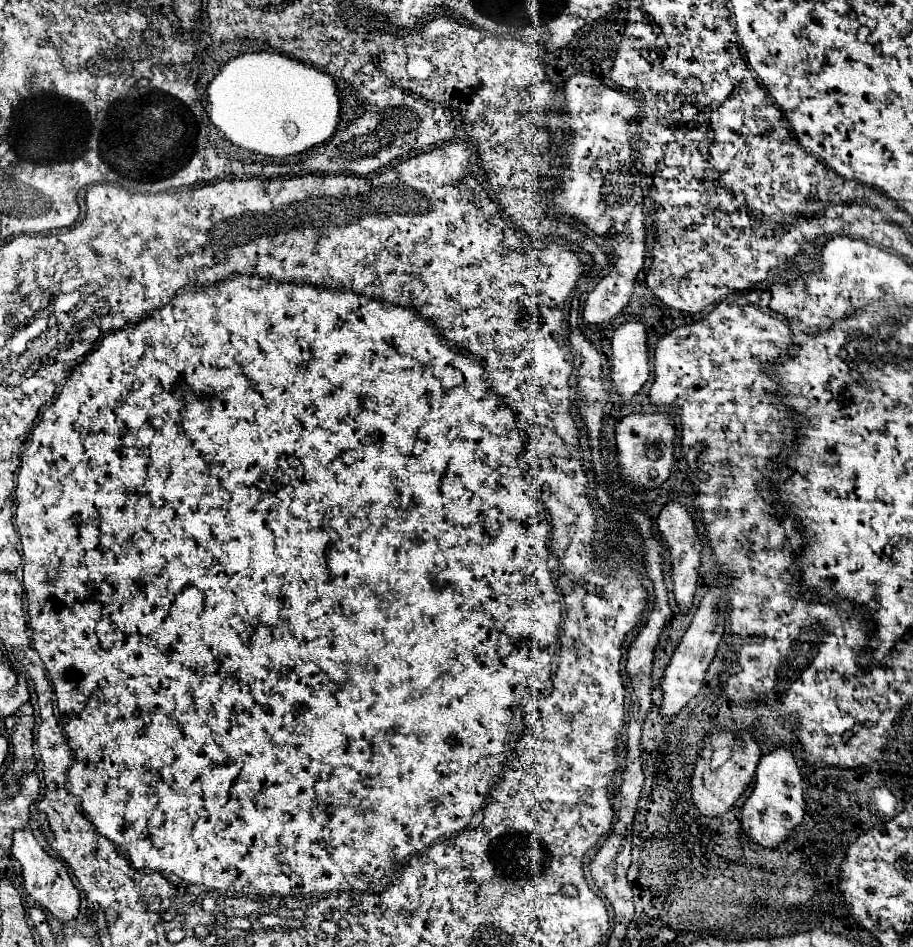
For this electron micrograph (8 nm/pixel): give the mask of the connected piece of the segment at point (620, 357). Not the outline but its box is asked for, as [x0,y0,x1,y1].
[610,318,650,404]

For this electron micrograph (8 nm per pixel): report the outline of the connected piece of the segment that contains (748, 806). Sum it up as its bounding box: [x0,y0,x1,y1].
[742,746,804,848]

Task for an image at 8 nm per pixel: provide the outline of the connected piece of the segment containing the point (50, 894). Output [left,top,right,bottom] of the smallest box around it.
[12,826,80,920]

